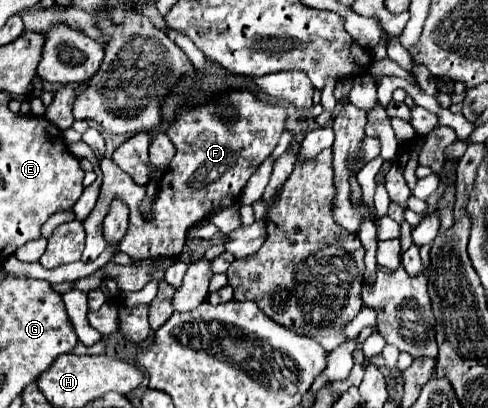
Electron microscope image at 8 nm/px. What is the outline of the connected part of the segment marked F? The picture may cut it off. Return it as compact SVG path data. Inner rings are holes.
M246 89L222 93L218 101L210 101L204 107L180 113L174 127L166 131L174 143L176 155L170 163L170 169L160 179L158 193L150 199L150 219L144 219L140 211L140 205L146 199L146 187L136 185L112 159L104 157L100 161L100 169L104 173L100 197L83 222L86 238L82 261L94 261L104 251L102 219L106 217L106 211L114 199L122 199L130 209L130 227L120 241L120 249L124 253L128 253L132 259L180 255L186 233L196 223L210 217L218 207L230 207L240 199L246 181L278 145L286 117L288 113L284 107L266 105Z

